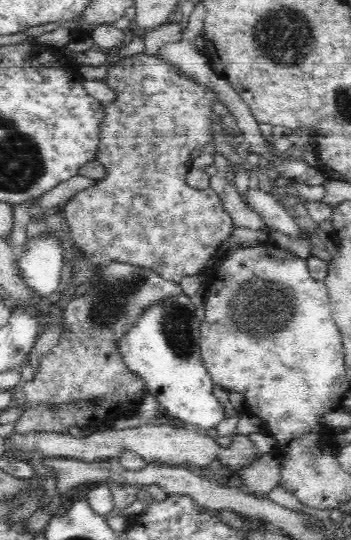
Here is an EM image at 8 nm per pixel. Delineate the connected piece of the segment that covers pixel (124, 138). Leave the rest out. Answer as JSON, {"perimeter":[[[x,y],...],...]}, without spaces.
{"perimeter":[[[139,53],[133,56],[126,56],[118,60],[118,62],[111,62],[108,59],[107,75],[104,77],[103,83],[109,86],[116,93],[116,98],[109,103],[106,103],[105,123],[100,129],[100,147],[96,153],[95,159],[101,162],[105,169],[105,174],[101,179],[98,179],[94,184],[78,190],[70,200],[64,204],[63,217],[70,227],[70,232],[73,236],[73,241],[79,250],[84,251],[86,255],[100,256],[105,259],[116,259],[118,261],[127,261],[128,264],[140,265],[143,268],[152,268],[160,276],[166,277],[168,280],[179,282],[184,276],[192,276],[198,272],[204,272],[206,264],[217,253],[218,246],[221,246],[231,234],[233,229],[231,216],[224,210],[222,200],[219,196],[208,189],[195,189],[188,186],[186,183],[184,172],[192,167],[192,159],[190,159],[190,152],[196,149],[209,149],[208,145],[212,144],[212,138],[216,134],[214,126],[220,125],[224,120],[222,116],[214,113],[211,102],[218,102],[218,95],[210,89],[206,89],[204,85],[194,81],[192,77],[182,73],[178,67],[168,63],[167,56],[146,55],[146,53]]]}

